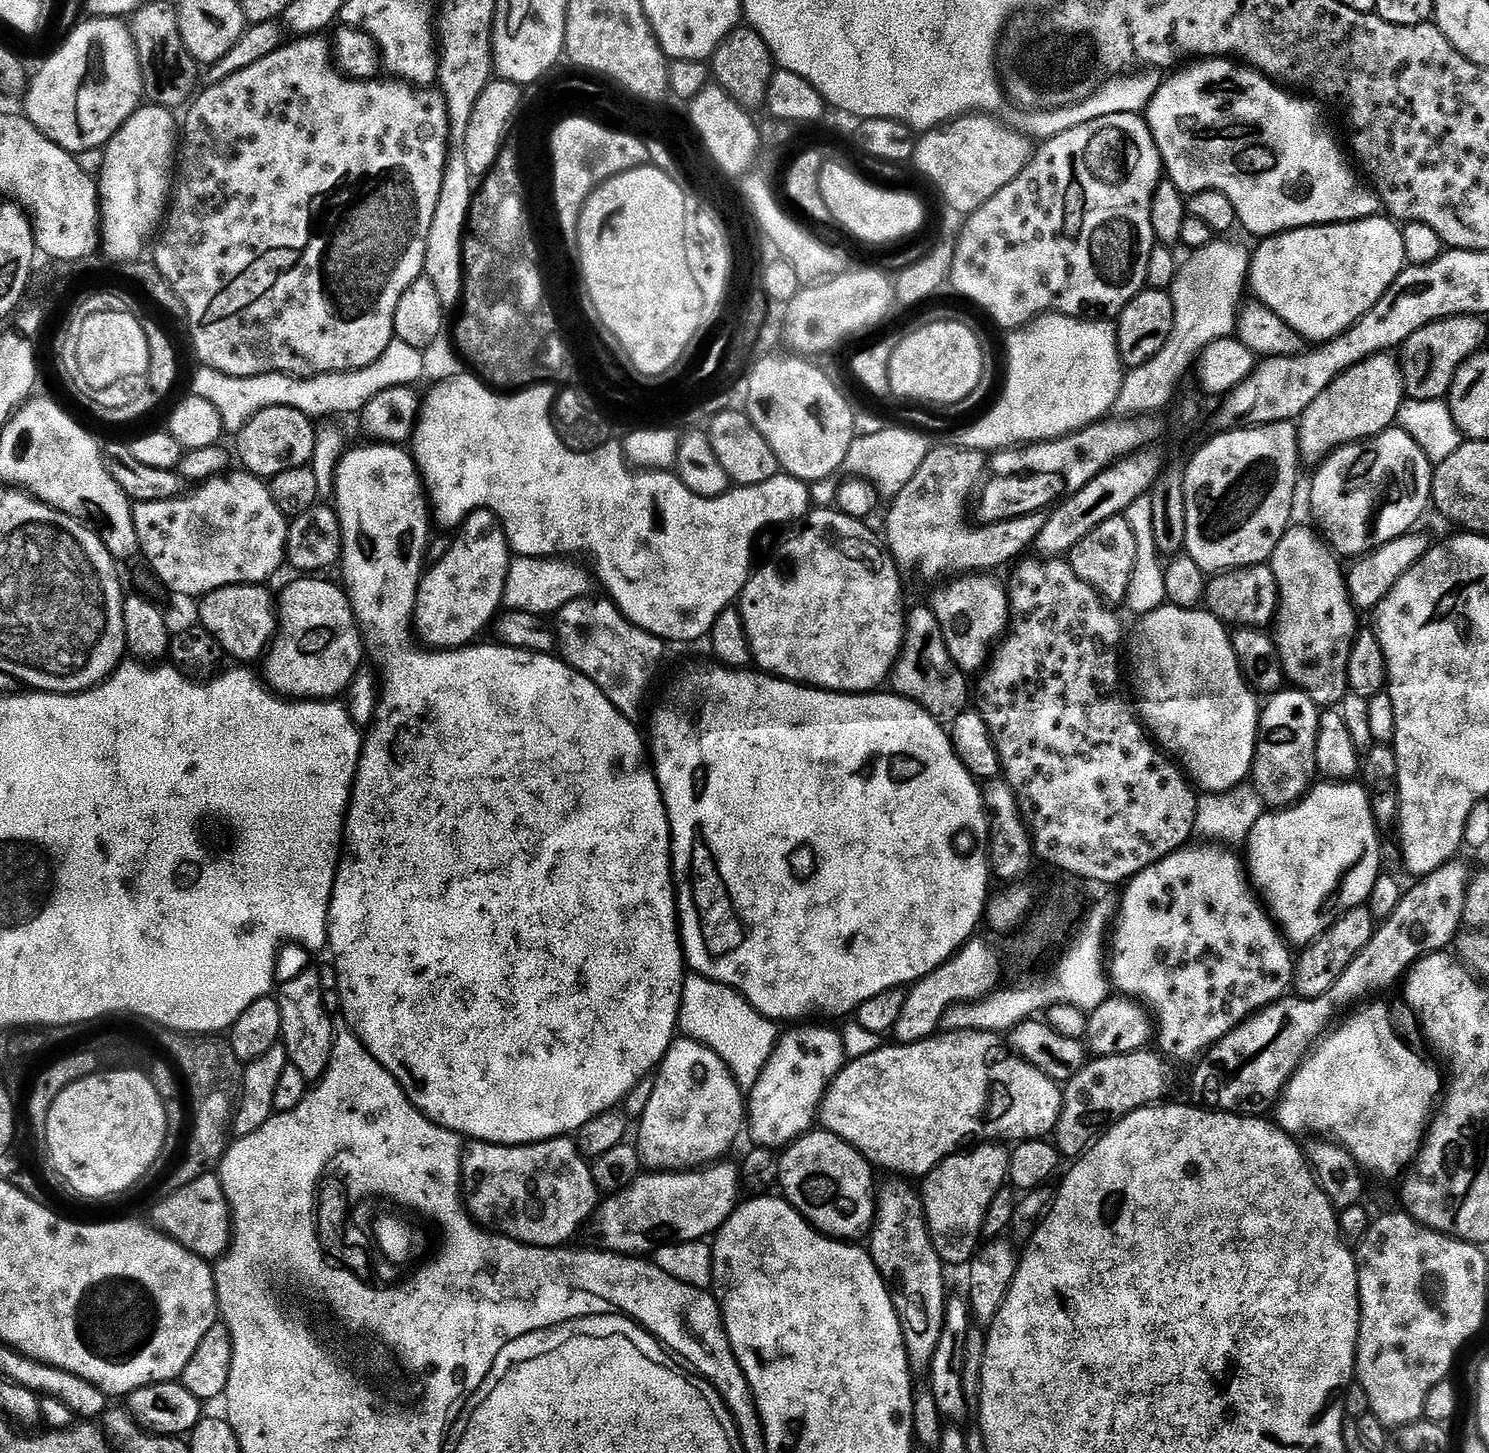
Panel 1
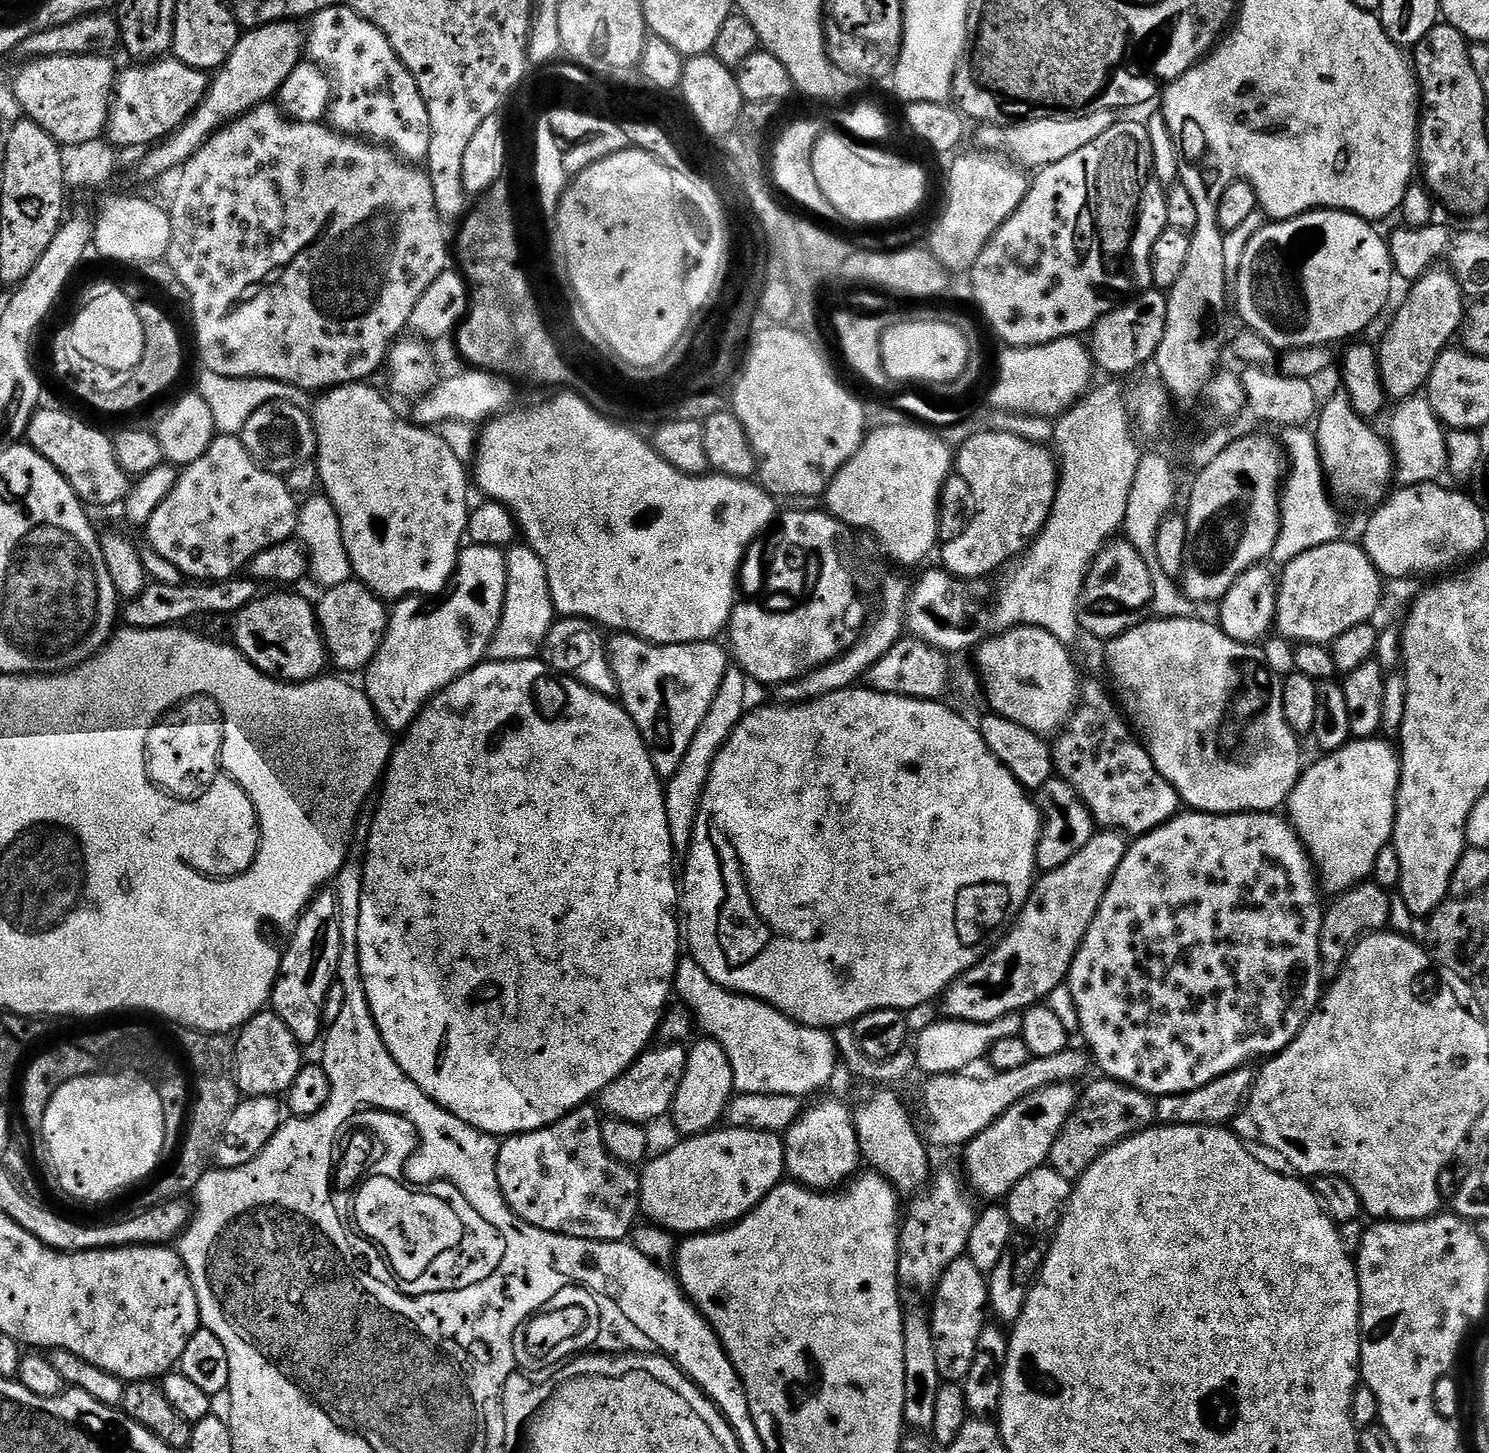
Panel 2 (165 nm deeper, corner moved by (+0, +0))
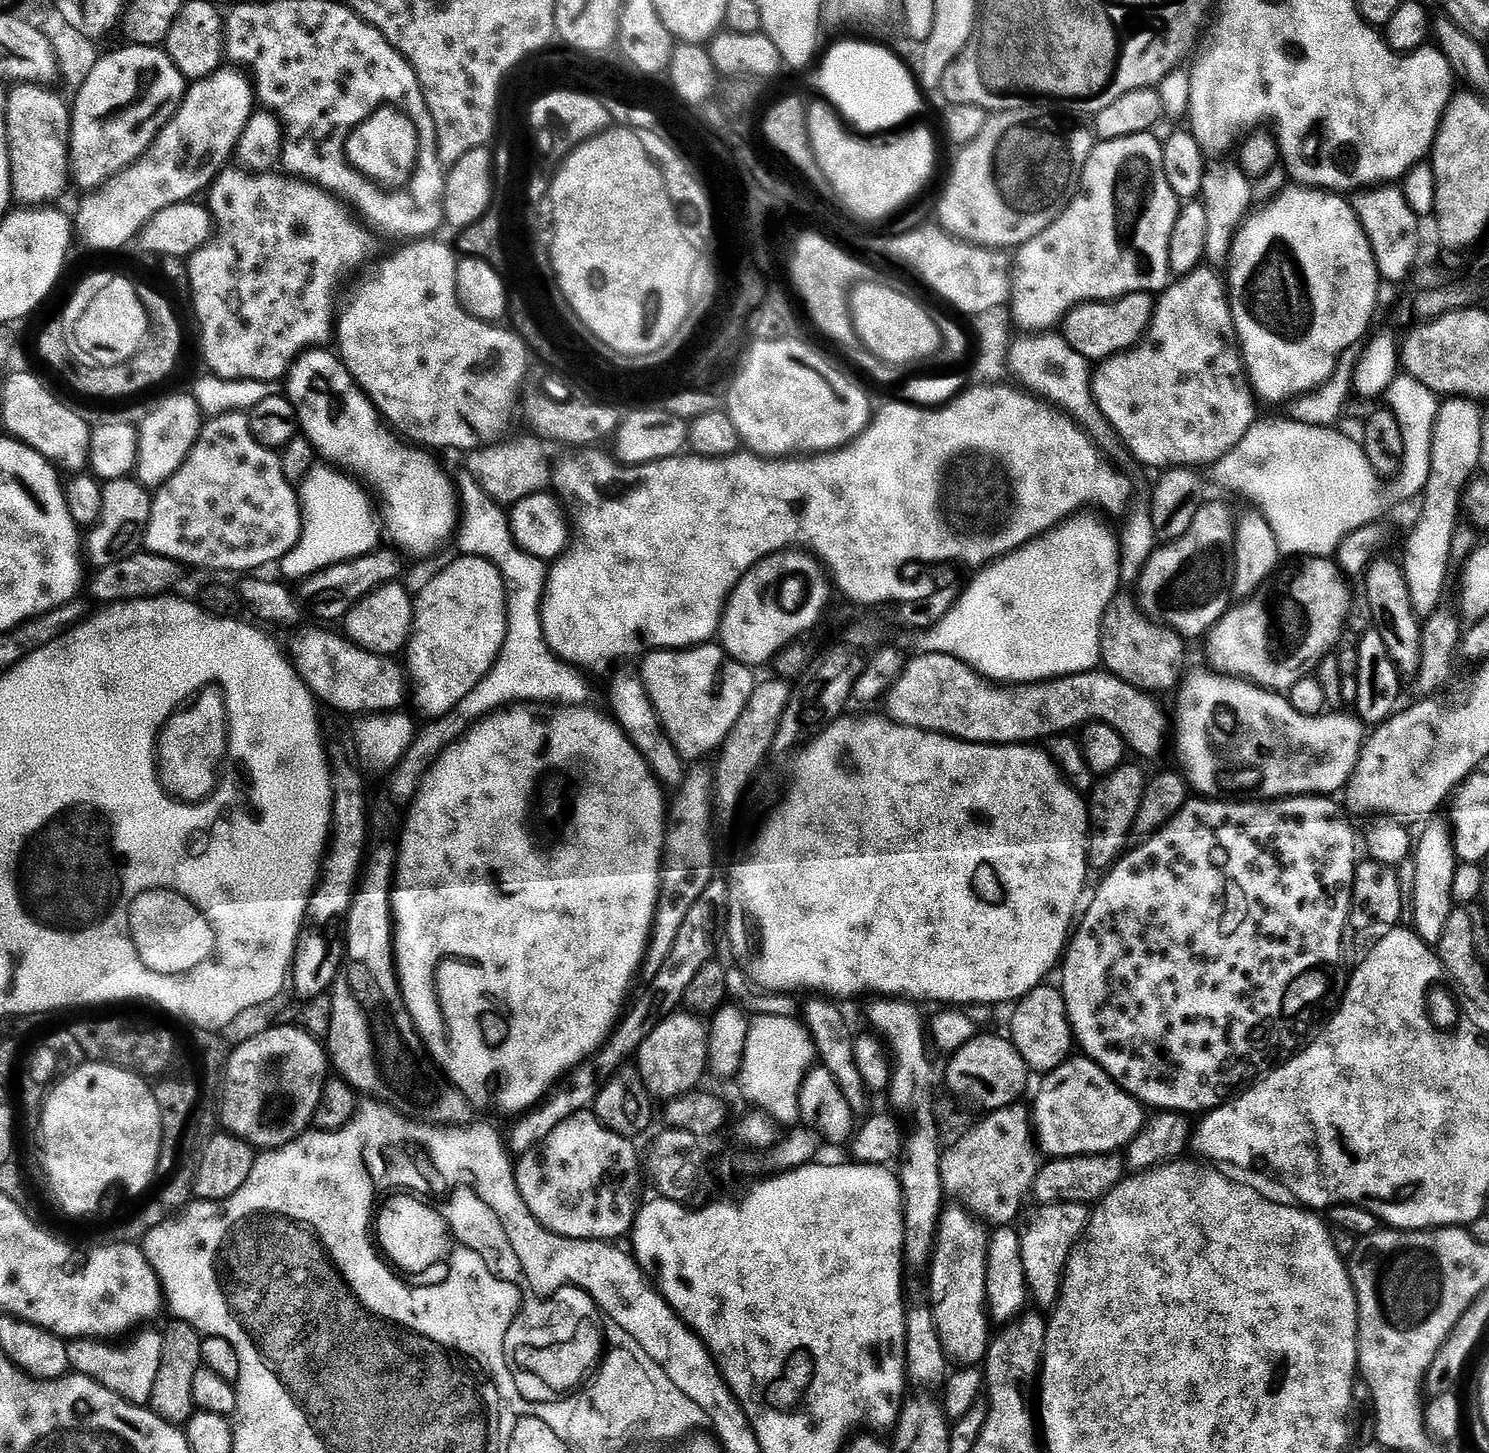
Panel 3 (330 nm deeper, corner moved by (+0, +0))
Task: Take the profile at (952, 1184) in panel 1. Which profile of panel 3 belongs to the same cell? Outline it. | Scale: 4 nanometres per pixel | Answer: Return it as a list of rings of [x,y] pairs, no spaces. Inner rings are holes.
[[[1083,1054],[1073,1055],[1043,1080],[1036,1101],[1030,1104],[1030,1115],[1035,1143],[1045,1157],[1092,1158],[1088,1156],[1124,1150],[1145,1126],[1145,1105],[1118,1087]]]

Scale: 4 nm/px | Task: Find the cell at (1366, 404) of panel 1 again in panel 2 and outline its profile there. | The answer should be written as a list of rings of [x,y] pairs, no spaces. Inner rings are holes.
[[[1436,266],[1424,273],[1419,280],[1411,285],[1408,297],[1404,305],[1396,312],[1384,341],[1378,344],[1378,355],[1380,357],[1380,381],[1384,384],[1384,391],[1389,397],[1392,396],[1396,402],[1407,400],[1415,396],[1427,385],[1430,374],[1434,370],[1434,362],[1444,353],[1445,348],[1453,343],[1452,335],[1461,331],[1466,320],[1466,303],[1464,304],[1465,289],[1461,281],[1456,279],[1455,271],[1444,266]]]

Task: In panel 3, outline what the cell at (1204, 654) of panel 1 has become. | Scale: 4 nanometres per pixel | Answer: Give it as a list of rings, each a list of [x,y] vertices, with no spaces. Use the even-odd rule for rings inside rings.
[[[1212,670],[1189,671],[1181,680],[1176,693],[1176,712],[1172,714],[1172,743],[1177,750],[1176,758],[1179,762],[1181,773],[1188,781],[1189,787],[1201,797],[1220,798],[1224,792],[1245,792],[1245,797],[1259,798],[1261,801],[1283,800],[1285,798],[1299,798],[1301,796],[1315,796],[1317,794],[1336,794],[1339,790],[1347,789],[1348,780],[1354,774],[1360,751],[1364,749],[1366,728],[1355,715],[1336,716],[1340,714],[1321,714],[1319,716],[1303,716],[1294,710],[1291,699],[1287,695],[1279,696],[1279,691],[1269,690],[1264,686],[1257,686],[1243,678],[1216,673]]]

